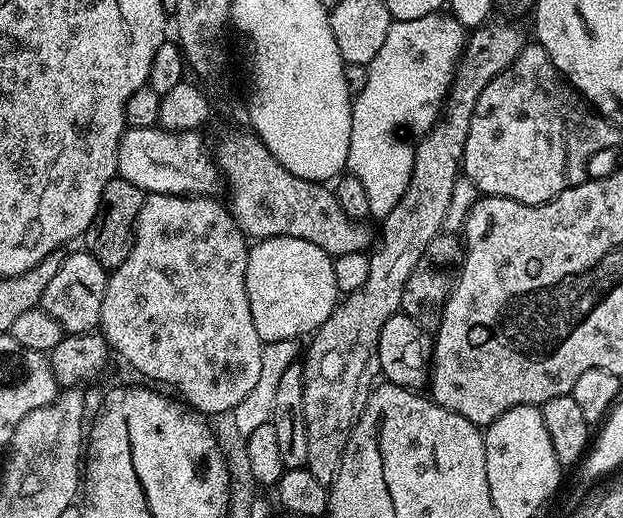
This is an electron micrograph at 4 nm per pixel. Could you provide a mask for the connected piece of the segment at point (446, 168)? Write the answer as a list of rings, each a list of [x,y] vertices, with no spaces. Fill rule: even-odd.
[[[488,20],[482,26],[476,26],[466,35],[463,44],[463,53],[459,55],[459,62],[455,65],[455,78],[451,87],[447,90],[447,99],[443,102],[443,108],[439,112],[439,118],[431,129],[420,137],[415,145],[413,172],[410,174],[410,182],[406,186],[405,194],[397,202],[393,209],[386,211],[381,234],[377,236],[374,248],[368,255],[369,277],[357,292],[346,295],[338,303],[328,319],[310,335],[311,343],[305,346],[305,353],[301,358],[303,368],[303,387],[305,388],[305,428],[309,436],[309,456],[305,469],[313,472],[321,484],[330,487],[335,481],[341,456],[347,447],[347,435],[351,427],[361,416],[369,396],[373,393],[379,373],[379,341],[381,340],[381,328],[385,328],[385,320],[389,316],[400,313],[403,305],[403,293],[405,292],[406,280],[401,280],[399,286],[393,286],[391,274],[412,275],[413,268],[422,258],[427,246],[438,235],[444,226],[443,221],[447,218],[447,209],[455,198],[455,181],[461,178],[461,163],[463,161],[463,145],[469,136],[469,124],[475,111],[477,100],[481,92],[501,72],[505,72],[517,60],[522,52],[525,39],[523,30],[518,26],[518,21],[503,20],[507,22],[495,22]]]

